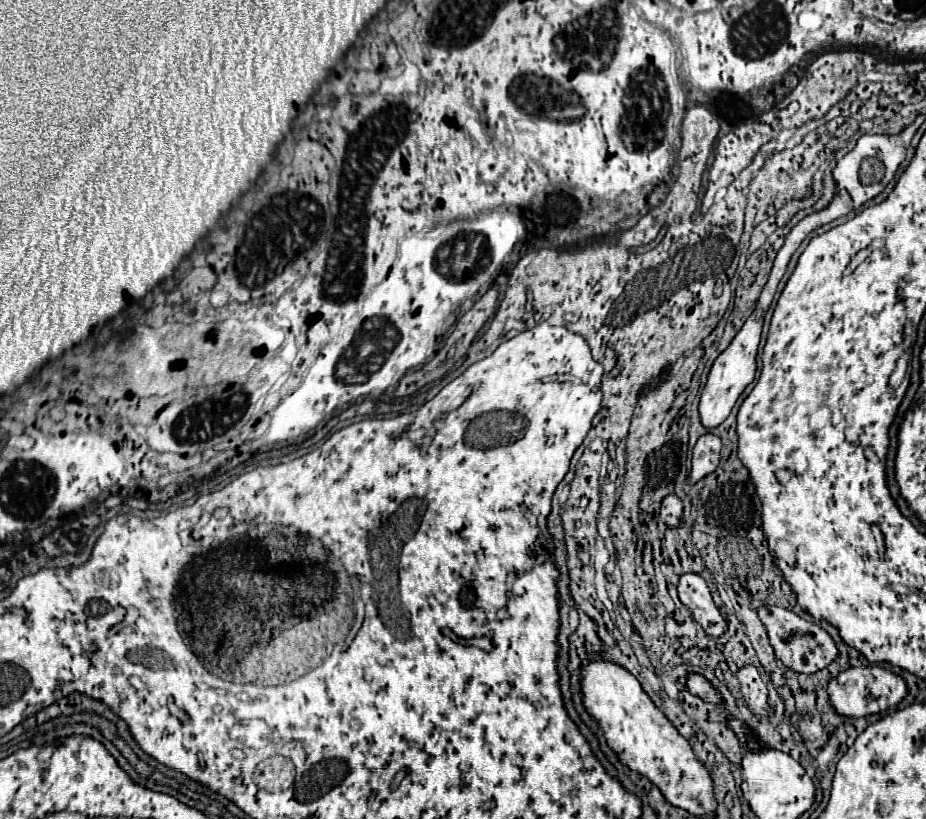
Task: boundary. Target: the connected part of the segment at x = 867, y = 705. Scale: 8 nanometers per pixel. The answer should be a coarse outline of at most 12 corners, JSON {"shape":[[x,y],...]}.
{"shape":[[877,665],[841,671],[827,695],[835,713],[865,717],[907,695]]}

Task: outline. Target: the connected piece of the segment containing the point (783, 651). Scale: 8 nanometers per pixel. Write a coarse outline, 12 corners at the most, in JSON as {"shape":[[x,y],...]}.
{"shape":[[761,607],[759,619],[777,659],[815,673],[837,657],[813,621]]}

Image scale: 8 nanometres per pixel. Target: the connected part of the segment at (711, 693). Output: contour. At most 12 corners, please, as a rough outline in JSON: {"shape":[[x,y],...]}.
{"shape":[[687,673],[685,689],[721,705],[719,693],[701,673]]}

